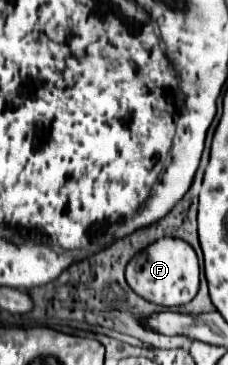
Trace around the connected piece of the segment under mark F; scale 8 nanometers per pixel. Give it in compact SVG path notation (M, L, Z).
M161 237L147 245L141 253L137 253L125 271L125 279L135 293L155 305L163 307L179 307L189 303L199 289L199 263L193 247L183 239Z

